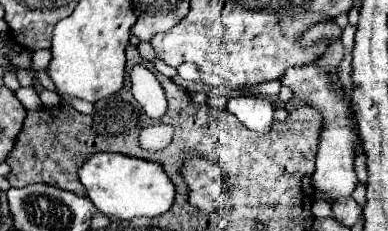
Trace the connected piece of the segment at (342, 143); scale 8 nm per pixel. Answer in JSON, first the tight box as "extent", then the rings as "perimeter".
{"extent":[280,65,358,199],"perimeter":[[[314,65],[308,67],[294,67],[284,73],[280,79],[282,85],[290,87],[296,97],[304,99],[308,105],[316,107],[322,117],[324,117],[324,129],[320,133],[320,143],[318,143],[318,155],[316,155],[316,171],[312,175],[312,185],[316,191],[324,191],[328,199],[340,199],[340,197],[350,197],[354,191],[358,179],[354,173],[354,147],[356,147],[356,135],[352,133],[352,123],[348,115],[348,103],[330,91],[330,77],[320,71]]]}

